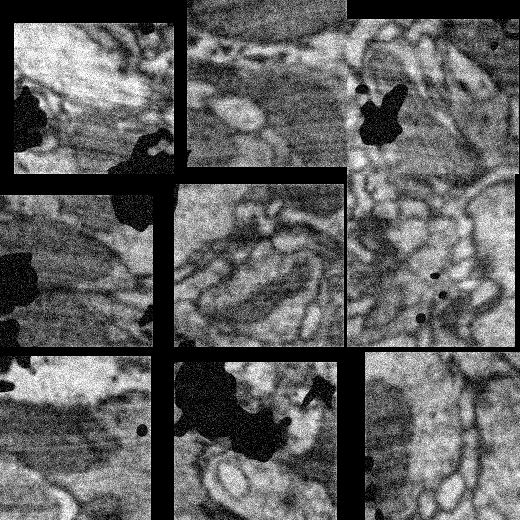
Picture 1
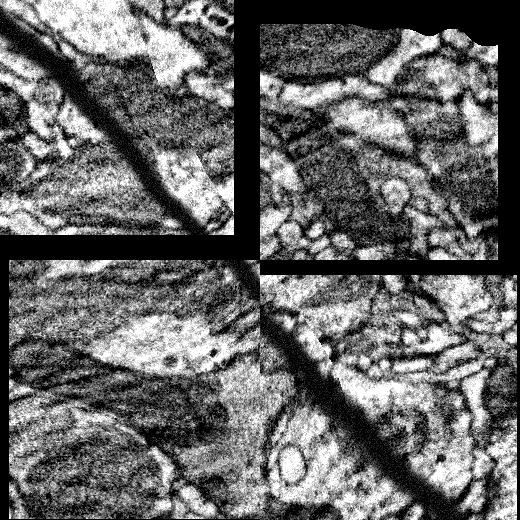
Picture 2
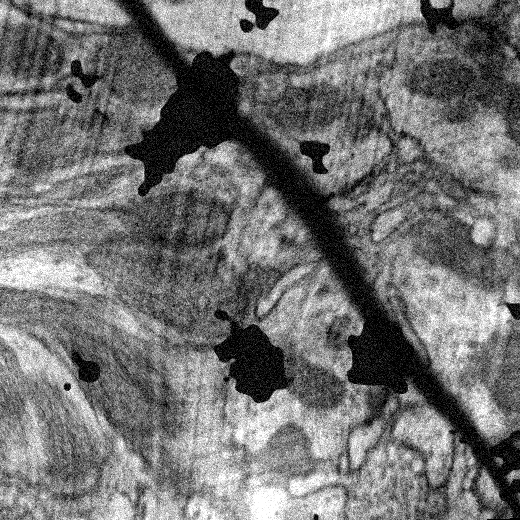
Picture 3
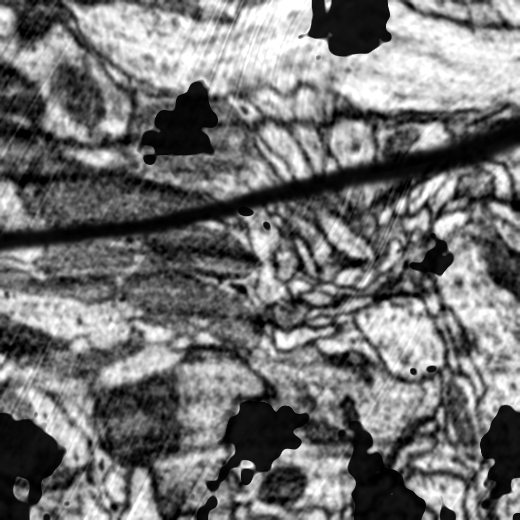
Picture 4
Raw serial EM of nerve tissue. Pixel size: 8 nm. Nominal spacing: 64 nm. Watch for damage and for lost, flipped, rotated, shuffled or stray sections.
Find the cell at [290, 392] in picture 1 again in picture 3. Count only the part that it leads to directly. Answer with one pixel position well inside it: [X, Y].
[263, 248]

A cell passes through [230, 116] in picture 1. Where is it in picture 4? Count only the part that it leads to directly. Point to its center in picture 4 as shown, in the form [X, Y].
[281, 142]

